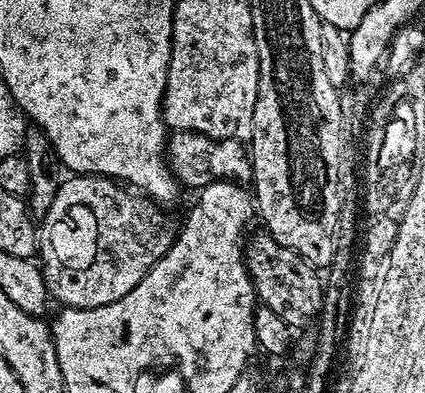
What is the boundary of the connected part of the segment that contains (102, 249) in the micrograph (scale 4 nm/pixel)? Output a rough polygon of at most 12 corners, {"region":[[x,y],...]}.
{"region":[[60,181],[41,218],[47,290],[66,308],[129,296],[153,232],[119,222],[118,183]]}

